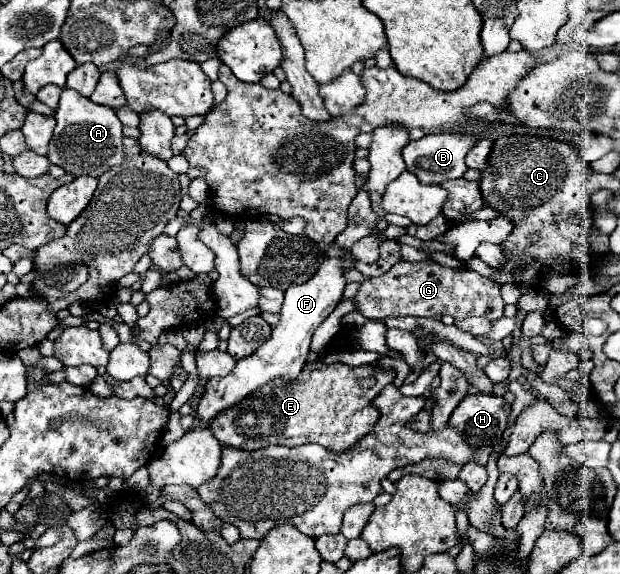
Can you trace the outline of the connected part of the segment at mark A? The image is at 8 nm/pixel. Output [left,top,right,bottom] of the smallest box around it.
[47,88,125,178]

